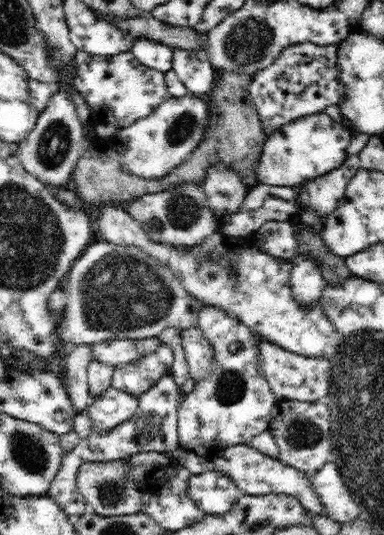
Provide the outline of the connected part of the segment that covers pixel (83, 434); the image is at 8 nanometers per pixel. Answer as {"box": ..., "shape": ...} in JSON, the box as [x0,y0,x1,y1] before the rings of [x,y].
{"box":[47,374,188,519],"shape":[[[170,374],[162,375],[148,391],[138,396],[139,406],[133,419],[103,432],[98,432],[94,425],[90,424],[86,410],[75,415],[73,430],[79,435],[79,444],[72,451],[65,453],[60,469],[47,491],[48,496],[54,499],[70,518],[75,519],[78,516],[91,513],[75,485],[78,469],[82,463],[128,460],[134,454],[146,451],[166,453],[176,448],[182,448],[184,452],[188,452],[188,449],[185,449],[179,442],[177,432],[177,409],[183,395],[181,387],[176,385],[173,377]]]}

